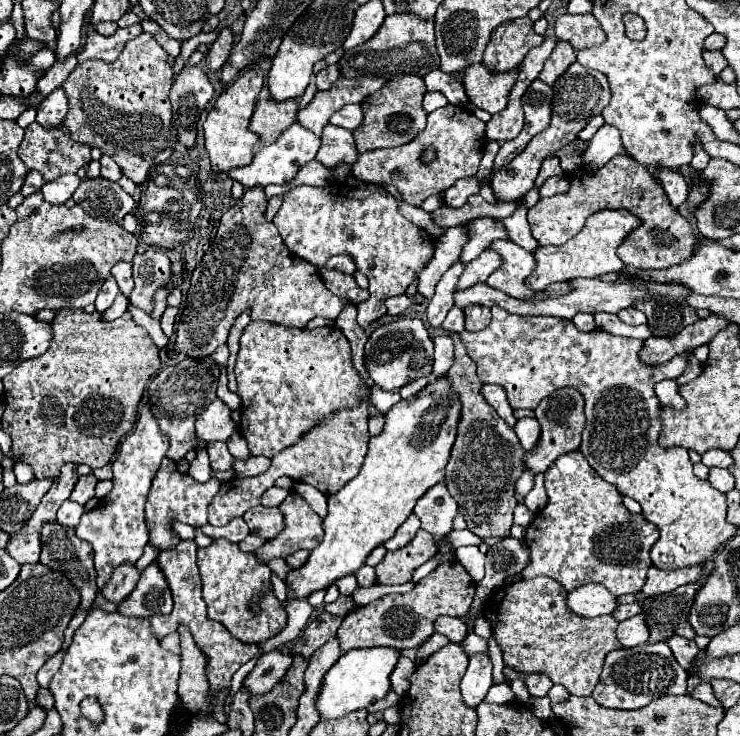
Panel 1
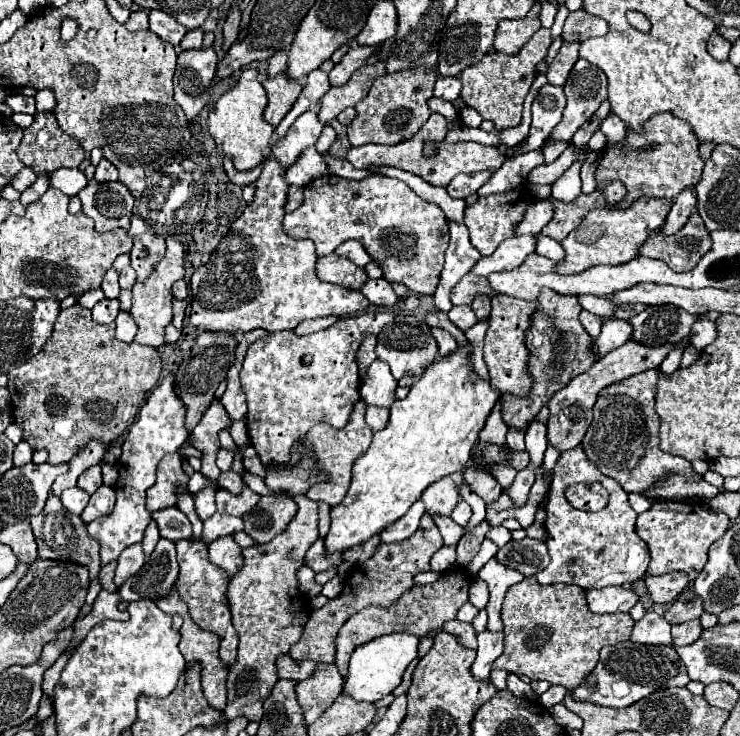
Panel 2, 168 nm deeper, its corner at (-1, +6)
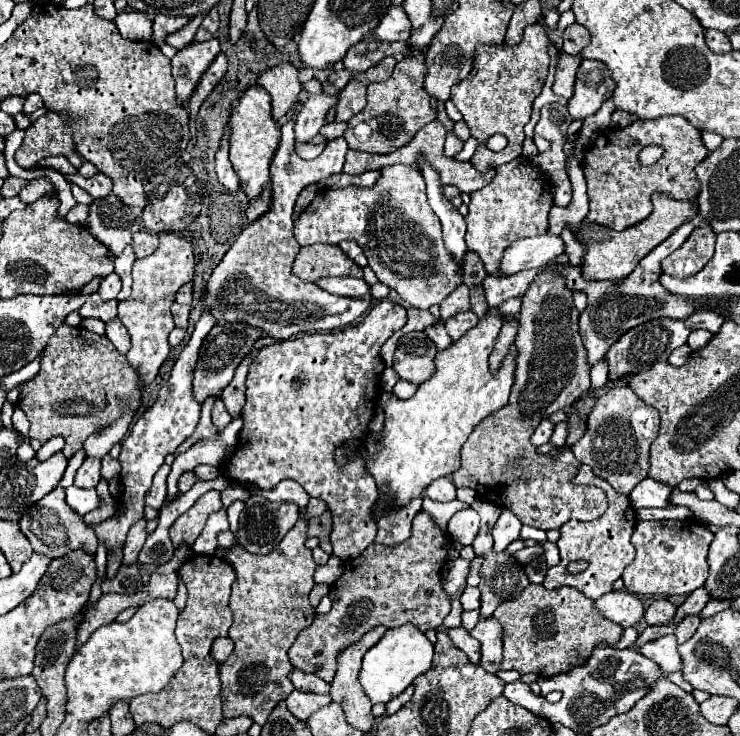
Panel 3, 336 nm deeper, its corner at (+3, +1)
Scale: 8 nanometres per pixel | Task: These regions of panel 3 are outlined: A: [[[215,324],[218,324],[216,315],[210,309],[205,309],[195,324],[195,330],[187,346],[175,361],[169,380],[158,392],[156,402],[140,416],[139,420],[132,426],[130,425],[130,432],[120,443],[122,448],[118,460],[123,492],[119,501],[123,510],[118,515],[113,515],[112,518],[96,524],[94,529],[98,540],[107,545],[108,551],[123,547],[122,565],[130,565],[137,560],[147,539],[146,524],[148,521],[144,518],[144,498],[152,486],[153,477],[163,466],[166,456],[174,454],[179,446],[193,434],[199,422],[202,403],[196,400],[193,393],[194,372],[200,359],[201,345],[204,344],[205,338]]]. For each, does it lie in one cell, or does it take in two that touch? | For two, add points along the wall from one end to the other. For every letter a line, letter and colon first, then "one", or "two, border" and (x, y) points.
A: two, border (143, 518), (141, 517), (126, 532), (123, 547)

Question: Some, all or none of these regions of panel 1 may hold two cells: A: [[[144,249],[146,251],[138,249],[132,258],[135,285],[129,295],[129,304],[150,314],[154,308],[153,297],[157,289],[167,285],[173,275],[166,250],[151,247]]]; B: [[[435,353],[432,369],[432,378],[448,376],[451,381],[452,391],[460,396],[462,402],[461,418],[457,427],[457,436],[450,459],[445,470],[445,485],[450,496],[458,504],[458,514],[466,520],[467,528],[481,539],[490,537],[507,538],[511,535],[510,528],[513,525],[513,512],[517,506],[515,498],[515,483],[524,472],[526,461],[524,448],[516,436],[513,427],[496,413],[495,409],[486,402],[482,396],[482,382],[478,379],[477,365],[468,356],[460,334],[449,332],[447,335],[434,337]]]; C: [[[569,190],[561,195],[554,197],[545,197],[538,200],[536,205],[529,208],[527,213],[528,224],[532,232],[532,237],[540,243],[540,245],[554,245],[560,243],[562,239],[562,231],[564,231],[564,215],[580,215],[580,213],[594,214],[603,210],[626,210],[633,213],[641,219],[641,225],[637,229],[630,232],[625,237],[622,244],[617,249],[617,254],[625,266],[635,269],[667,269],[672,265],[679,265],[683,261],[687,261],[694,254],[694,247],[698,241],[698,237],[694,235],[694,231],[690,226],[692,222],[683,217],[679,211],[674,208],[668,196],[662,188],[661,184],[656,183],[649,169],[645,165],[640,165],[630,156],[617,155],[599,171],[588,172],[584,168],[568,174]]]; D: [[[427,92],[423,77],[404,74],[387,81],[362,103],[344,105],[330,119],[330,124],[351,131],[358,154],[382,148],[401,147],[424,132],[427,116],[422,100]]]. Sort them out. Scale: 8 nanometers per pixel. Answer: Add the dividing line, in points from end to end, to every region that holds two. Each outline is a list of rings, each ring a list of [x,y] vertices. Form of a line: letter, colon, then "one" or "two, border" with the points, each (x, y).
A: one
B: two, border (447, 336), (453, 342), (453, 361), (447, 371), (447, 375)
C: one
D: two, border (359, 104), (362, 120), (351, 132)

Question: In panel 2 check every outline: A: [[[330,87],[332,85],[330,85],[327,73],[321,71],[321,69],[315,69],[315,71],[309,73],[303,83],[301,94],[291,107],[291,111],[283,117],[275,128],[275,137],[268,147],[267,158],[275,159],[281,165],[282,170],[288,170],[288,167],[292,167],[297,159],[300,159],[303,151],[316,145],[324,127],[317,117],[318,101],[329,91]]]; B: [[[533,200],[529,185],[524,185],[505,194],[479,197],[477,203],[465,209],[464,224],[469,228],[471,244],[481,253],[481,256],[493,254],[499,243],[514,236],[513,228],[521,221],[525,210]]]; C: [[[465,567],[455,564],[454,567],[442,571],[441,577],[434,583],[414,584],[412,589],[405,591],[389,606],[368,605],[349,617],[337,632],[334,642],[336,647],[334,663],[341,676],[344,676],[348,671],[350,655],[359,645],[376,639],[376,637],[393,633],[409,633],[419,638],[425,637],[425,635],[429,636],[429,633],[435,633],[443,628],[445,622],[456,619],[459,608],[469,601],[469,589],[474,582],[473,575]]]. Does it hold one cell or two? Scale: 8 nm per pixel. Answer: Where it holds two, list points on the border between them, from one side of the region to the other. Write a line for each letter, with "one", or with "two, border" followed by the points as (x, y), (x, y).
A: two, border (316, 107), (311, 106), (305, 110), (288, 127), (283, 135), (275, 137)
B: one
C: one

